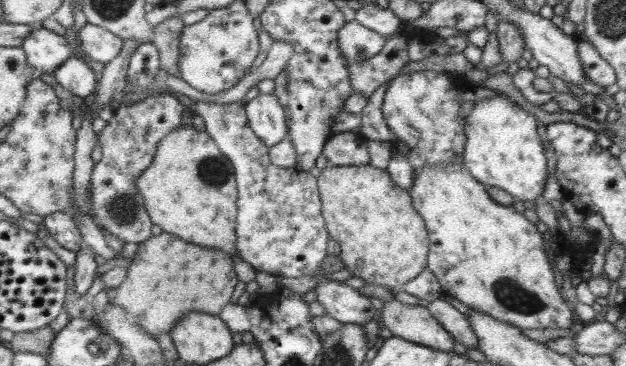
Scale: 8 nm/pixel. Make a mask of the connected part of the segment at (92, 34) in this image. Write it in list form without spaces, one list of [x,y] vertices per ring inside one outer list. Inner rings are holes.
[[[87,23],[78,31],[82,49],[93,61],[110,63],[122,49],[123,40],[103,27]]]

